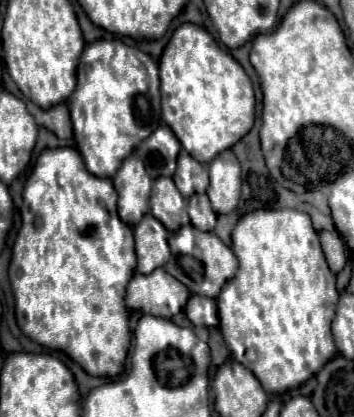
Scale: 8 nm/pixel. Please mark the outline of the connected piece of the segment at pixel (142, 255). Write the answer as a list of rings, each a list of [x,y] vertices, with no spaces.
[[[145,214],[143,220],[133,228],[135,232],[135,254],[137,270],[141,274],[151,274],[151,270],[163,266],[169,260],[167,230],[151,214]]]

